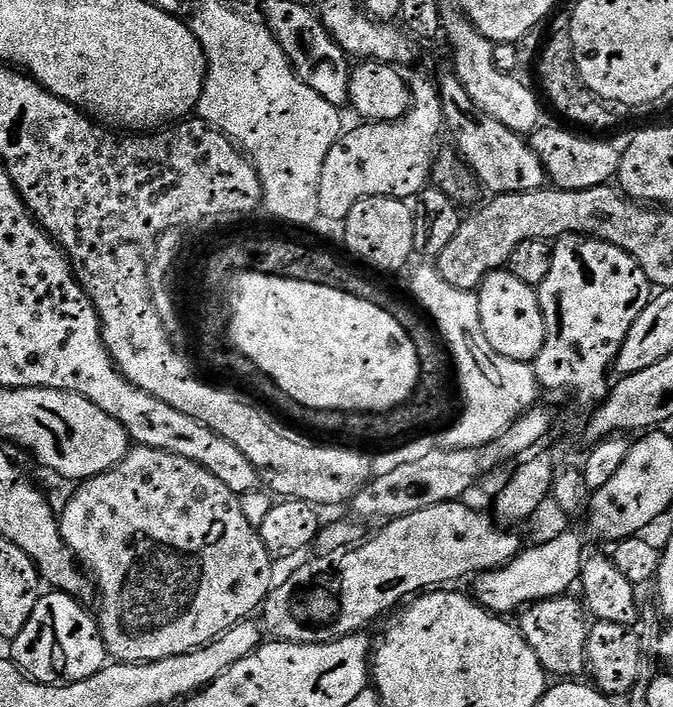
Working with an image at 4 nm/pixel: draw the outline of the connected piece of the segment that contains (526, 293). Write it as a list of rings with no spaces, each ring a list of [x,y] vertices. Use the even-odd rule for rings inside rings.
[[[507,270],[491,272],[480,283],[474,300],[475,308],[480,315],[478,323],[486,342],[490,342],[490,346],[494,346],[498,354],[502,354],[507,360],[517,360],[523,364],[535,361],[546,342],[546,322],[537,289],[526,286],[526,282],[518,282],[518,278],[514,278],[514,274]]]

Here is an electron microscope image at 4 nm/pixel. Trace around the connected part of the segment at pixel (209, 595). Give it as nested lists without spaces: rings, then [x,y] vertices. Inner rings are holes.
[[[136,446],[128,451],[126,458],[118,466],[83,481],[77,488],[80,489],[69,498],[64,512],[62,508],[59,513],[60,533],[66,546],[74,553],[81,565],[91,573],[98,585],[100,636],[113,661],[126,664],[145,664],[151,660],[174,658],[178,654],[192,652],[196,648],[206,646],[234,625],[249,619],[253,615],[252,611],[255,608],[257,611],[268,599],[268,594],[274,587],[274,579],[272,580],[274,560],[269,556],[259,531],[252,528],[250,522],[246,522],[246,514],[242,514],[240,497],[230,490],[226,490],[226,486],[222,486],[222,482],[218,482],[218,478],[214,478],[214,474],[210,474],[205,468],[192,462],[190,458],[184,458],[166,450]]]

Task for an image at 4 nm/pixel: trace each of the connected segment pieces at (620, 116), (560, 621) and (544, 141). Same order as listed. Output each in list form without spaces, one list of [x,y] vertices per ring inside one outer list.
[[[566,30],[554,33],[549,38],[548,45],[540,52],[540,88],[543,99],[547,103],[549,100],[569,120],[569,125],[581,124],[584,128],[616,128],[630,112],[629,105],[602,98],[581,82],[580,71],[576,69],[574,58],[574,42]]]
[[[565,594],[559,597],[559,599],[545,600],[539,606],[529,606],[523,609],[522,615],[519,617],[519,619],[521,618],[521,620],[518,620],[518,627],[520,629],[520,635],[523,636],[524,641],[527,642],[530,647],[532,647],[532,649],[534,650],[534,654],[538,654],[538,662],[542,662],[544,671],[551,674],[553,677],[556,677],[556,678],[568,678],[568,677],[571,677],[573,674],[580,674],[576,672],[581,671],[583,673],[586,668],[586,653],[588,650],[588,634],[589,634],[590,628],[587,623],[584,625],[583,622],[580,621],[580,619],[582,619],[583,616],[586,616],[585,609],[583,607],[580,607],[581,609],[576,608],[575,602],[572,601],[570,597],[571,595]]]
[[[541,126],[531,133],[530,143],[534,154],[542,162],[547,179],[555,187],[570,190],[586,190],[602,186],[617,179],[620,171],[621,149],[607,144],[604,140],[587,140],[584,136],[575,136],[567,127],[547,128]]]

